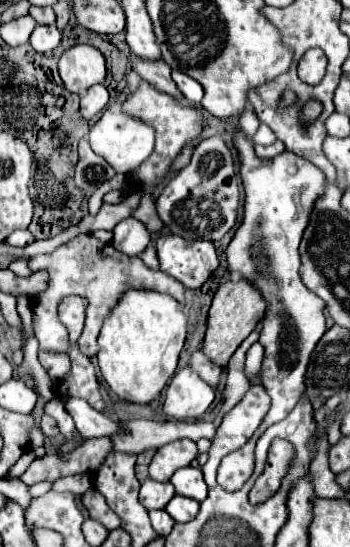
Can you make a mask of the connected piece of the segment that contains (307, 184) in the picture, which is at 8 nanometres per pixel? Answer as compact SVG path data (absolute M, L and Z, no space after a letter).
M242 132L236 134L234 146L242 162L240 176L246 200L244 220L226 248L228 270L256 284L268 302L262 320L260 344L264 346L262 384L272 398L272 404L254 436L240 450L231 452L222 459L216 479L226 490L242 488L254 470L256 440L268 426L282 422L306 394L306 370L310 354L326 330L326 318L322 312L324 302L304 286L300 278L302 262L298 252L302 232L308 224L308 212L312 210L312 200L320 196L324 186L324 174L314 168L314 164L292 152L278 154L272 160L260 160L254 154L254 142L248 140Z

